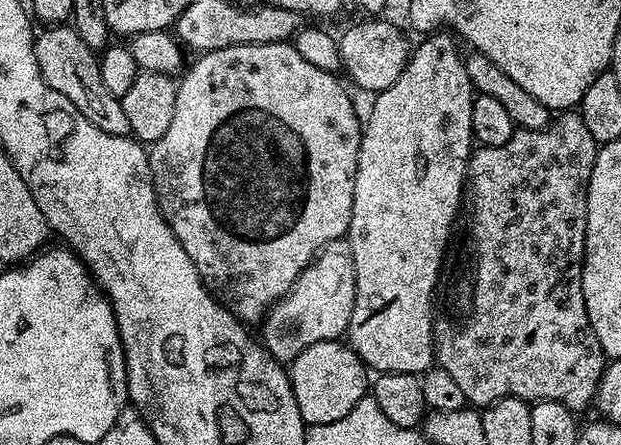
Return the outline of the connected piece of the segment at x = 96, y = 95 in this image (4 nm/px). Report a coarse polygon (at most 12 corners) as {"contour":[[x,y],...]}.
{"contour":[[73,26],[43,27],[44,82],[104,130],[130,136],[95,49]]}

